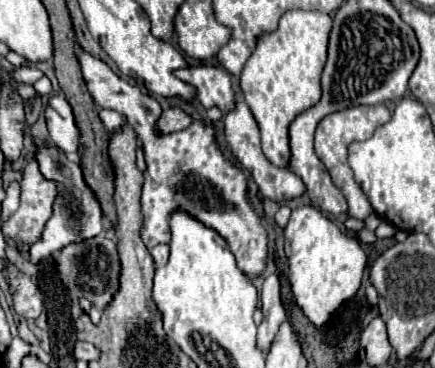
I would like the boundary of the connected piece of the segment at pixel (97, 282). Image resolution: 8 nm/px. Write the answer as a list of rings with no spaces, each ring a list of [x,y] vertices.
[[[104,236],[90,238],[80,244],[70,244],[62,248],[62,252],[54,258],[56,260],[56,274],[62,284],[76,294],[78,298],[86,298],[96,304],[100,310],[112,300],[118,290],[118,276],[120,276],[120,260],[116,252],[116,244]]]

